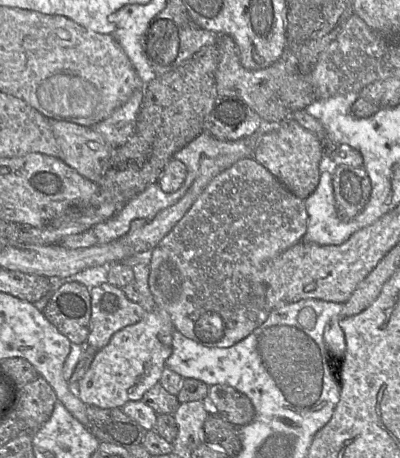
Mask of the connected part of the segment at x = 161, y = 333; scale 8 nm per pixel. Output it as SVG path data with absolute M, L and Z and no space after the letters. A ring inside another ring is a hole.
M155 309L153 312L146 312L146 315L136 324L127 326L116 332L109 343L95 353L94 359L85 373L79 380L79 398L87 406L99 408L121 408L128 401L139 401L144 393L159 382L165 362L172 353L172 340L175 327L167 312Z

